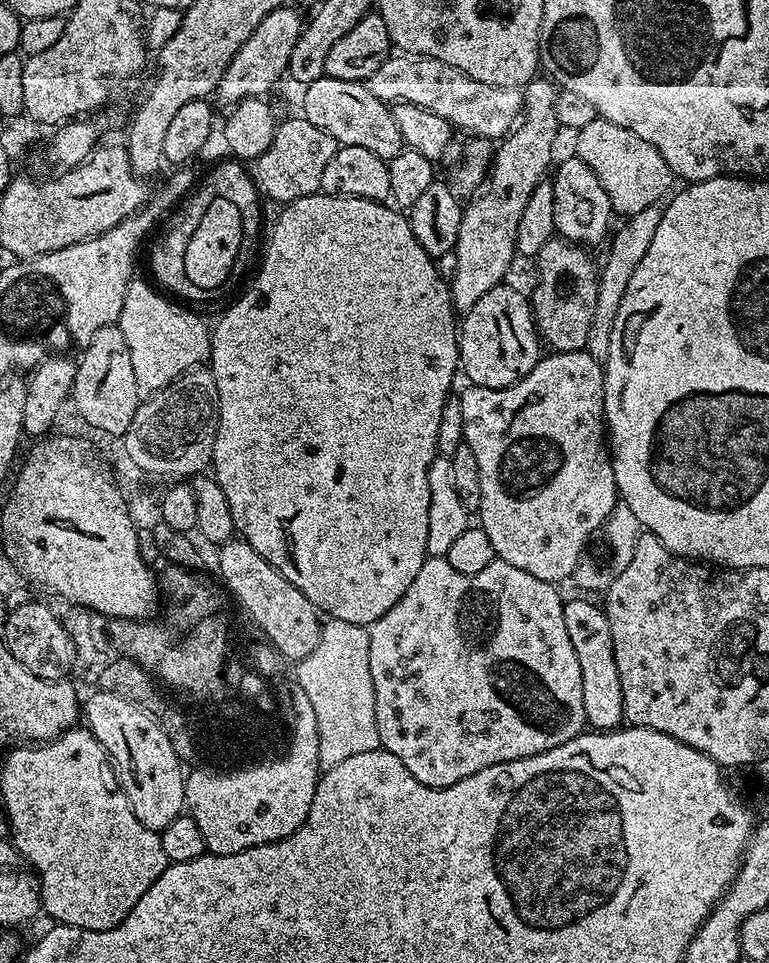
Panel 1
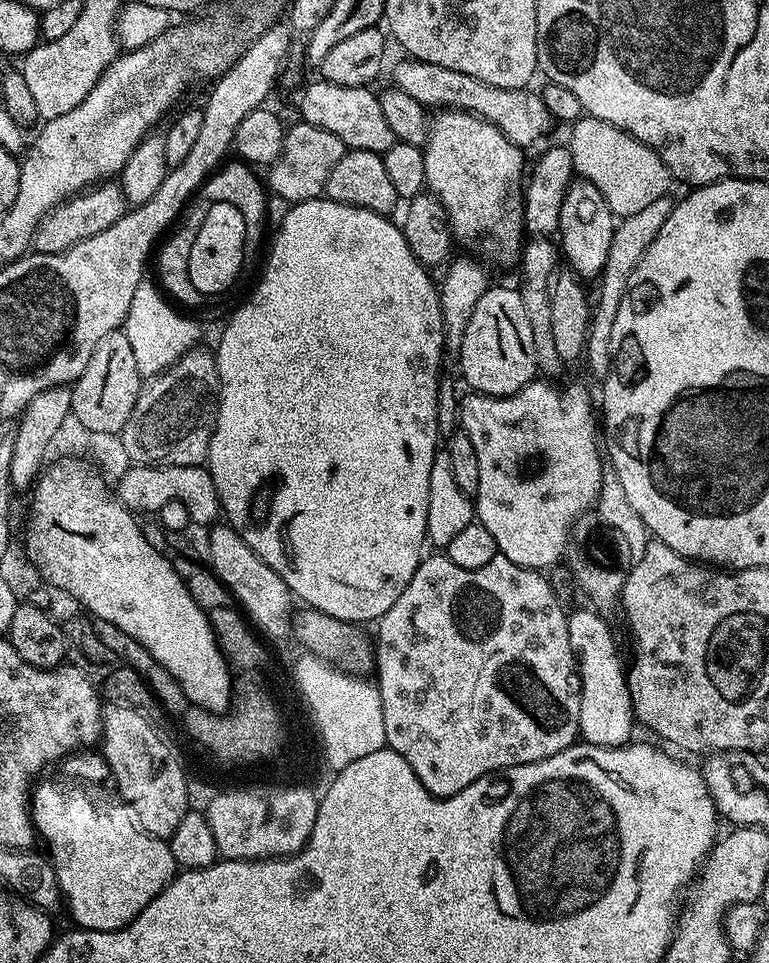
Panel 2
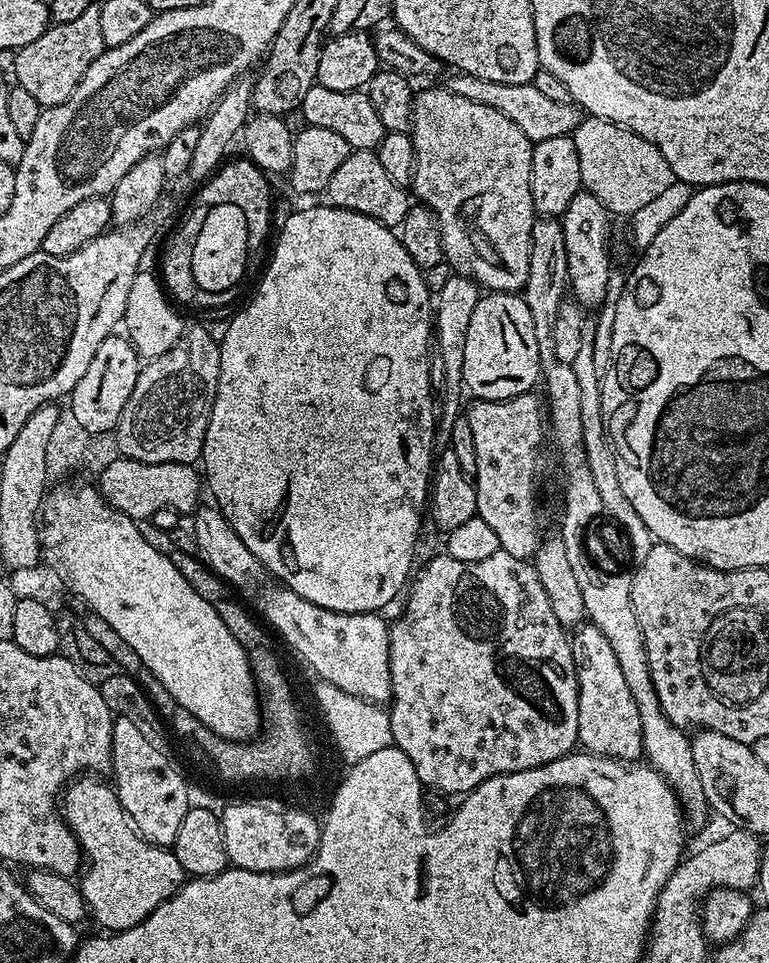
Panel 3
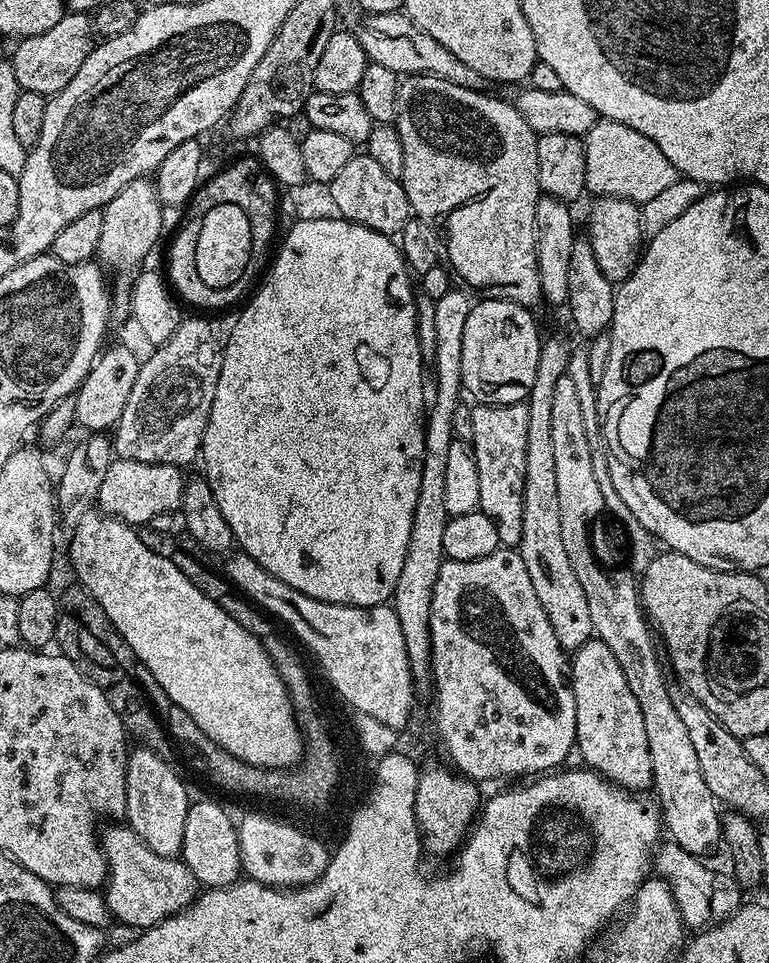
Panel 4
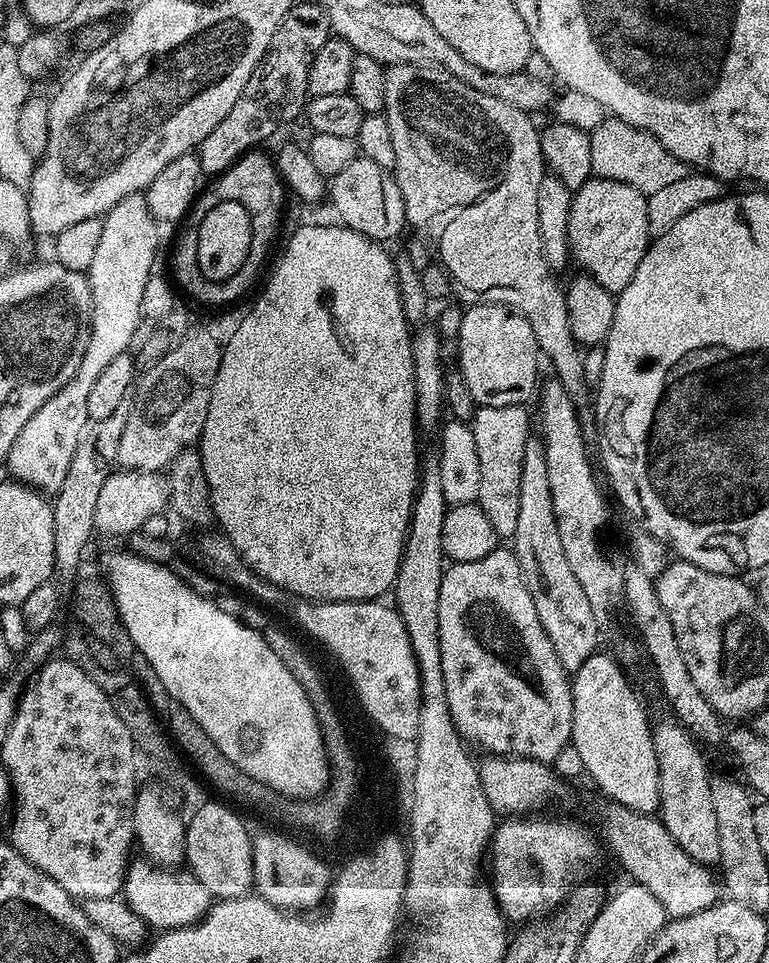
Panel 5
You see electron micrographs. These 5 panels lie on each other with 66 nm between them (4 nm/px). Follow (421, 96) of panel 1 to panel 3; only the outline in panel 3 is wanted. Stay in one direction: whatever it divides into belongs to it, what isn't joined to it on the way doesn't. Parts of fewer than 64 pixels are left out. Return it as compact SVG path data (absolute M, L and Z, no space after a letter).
M463 74L453 75L453 80L446 84L448 91L458 94L462 98L470 98L470 102L482 102L482 106L492 106L494 110L498 110L502 114L506 114L506 118L510 118L510 122L514 122L514 126L518 126L518 130L522 130L522 134L526 134L526 138L530 141L545 140L546 138L558 138L559 136L571 136L572 131L577 128L582 119L582 112L575 103L572 102L554 102L550 98L546 98L541 94L535 86L531 84L503 84L502 82L486 82L486 78L474 78Z

